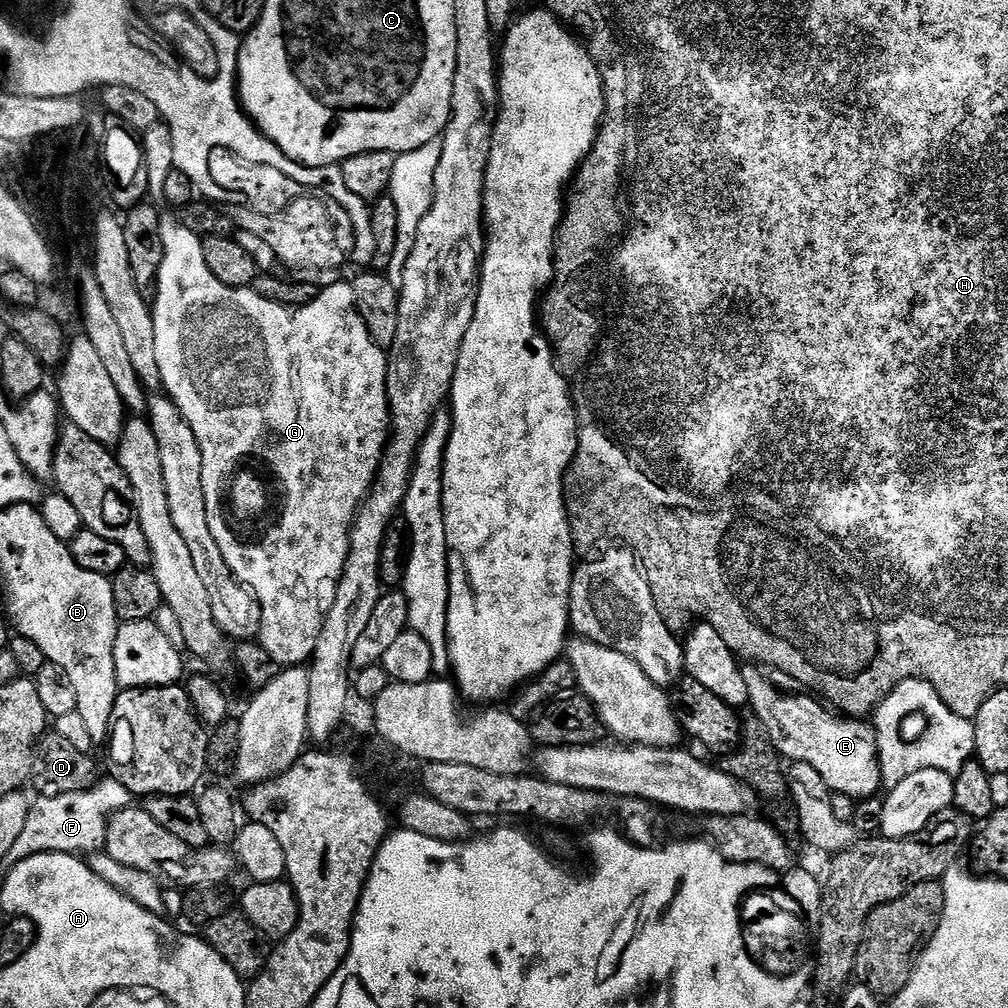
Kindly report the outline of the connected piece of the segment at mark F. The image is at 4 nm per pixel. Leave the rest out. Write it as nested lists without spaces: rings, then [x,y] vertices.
[[[111,776],[99,779],[86,791],[37,797],[28,809],[26,826],[12,847],[13,861],[25,860],[38,853],[64,852],[68,855],[92,856],[108,845],[108,825],[116,811],[133,805],[132,792]]]

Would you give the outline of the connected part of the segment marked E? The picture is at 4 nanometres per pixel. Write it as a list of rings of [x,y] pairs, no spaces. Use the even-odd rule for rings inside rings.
[[[760,666],[744,668],[748,704],[762,726],[766,726],[781,757],[788,762],[814,766],[822,774],[828,791],[837,797],[849,796],[852,802],[875,797],[882,788],[875,731],[869,725],[867,728],[863,719],[838,718],[835,711],[824,712],[825,705],[815,695],[791,696],[775,678],[771,671]]]

